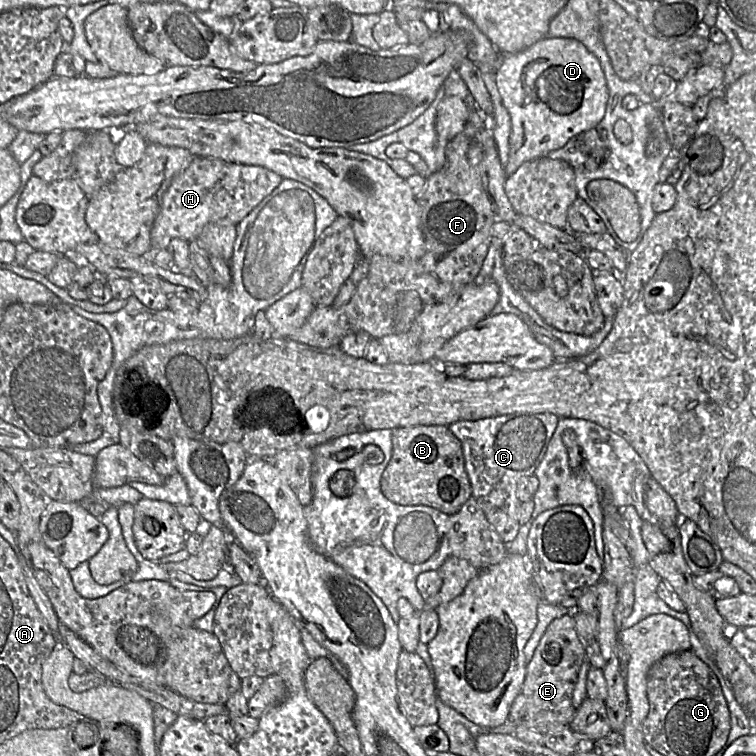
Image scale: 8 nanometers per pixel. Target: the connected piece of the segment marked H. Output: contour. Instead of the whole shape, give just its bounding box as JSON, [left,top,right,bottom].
[151,157,282,251]

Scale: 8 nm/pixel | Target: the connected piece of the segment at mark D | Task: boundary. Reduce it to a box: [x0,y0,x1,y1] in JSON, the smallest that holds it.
[495,37,608,177]

